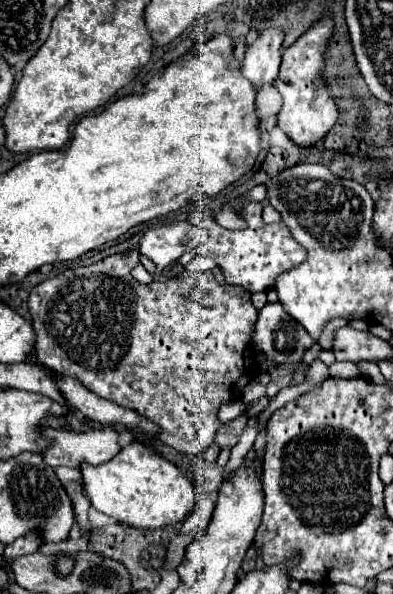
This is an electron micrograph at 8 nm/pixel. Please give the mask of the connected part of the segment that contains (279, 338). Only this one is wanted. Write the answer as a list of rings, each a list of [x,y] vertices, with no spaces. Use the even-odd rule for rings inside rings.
[[[280,302],[266,304],[258,312],[254,348],[260,362],[296,364],[314,342],[304,326],[284,312]]]

